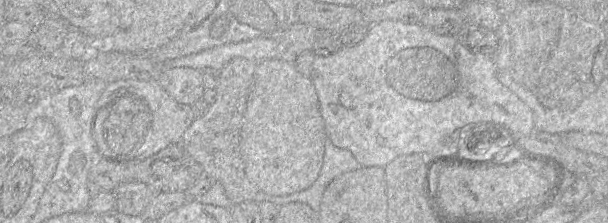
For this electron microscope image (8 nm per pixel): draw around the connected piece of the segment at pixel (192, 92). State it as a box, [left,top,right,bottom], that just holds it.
[158,67,205,106]

